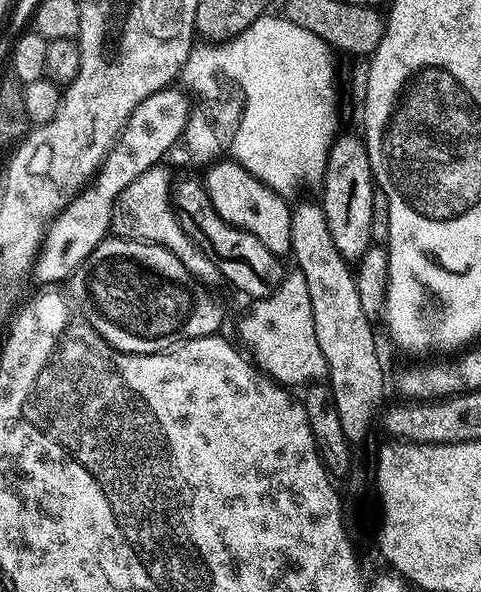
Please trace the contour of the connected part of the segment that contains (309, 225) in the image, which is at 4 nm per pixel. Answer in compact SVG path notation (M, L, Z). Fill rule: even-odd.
M319 201L295 203L292 206L290 220L290 244L292 245L291 261L295 269L306 276L306 285L310 291L310 305L314 312L314 332L318 336L318 348L322 348L322 356L328 365L327 381L330 383L330 401L338 412L338 420L342 420L342 432L346 432L349 442L359 444L368 434L368 421L377 413L381 405L380 397L384 394L384 366L376 355L376 346L372 343L372 330L366 312L362 312L362 303L358 301L356 276L349 259L338 252L334 240L330 236L330 228L326 228L326 216Z

